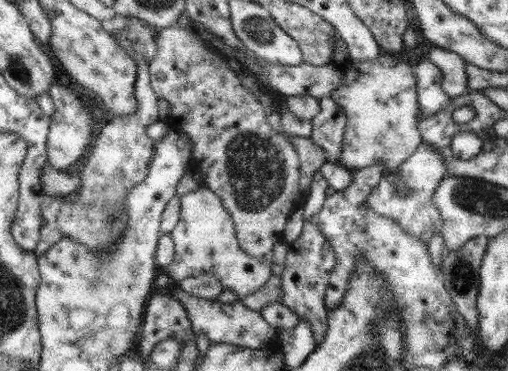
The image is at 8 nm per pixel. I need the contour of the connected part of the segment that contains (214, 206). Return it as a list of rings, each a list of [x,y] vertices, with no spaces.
[[[204,187],[200,194],[180,197],[180,202],[180,219],[169,234],[175,245],[173,261],[162,269],[170,276],[172,283],[209,272],[220,280],[223,290],[236,292],[237,300],[241,300],[268,282],[272,276],[270,266],[273,262],[260,262],[240,249],[234,221],[214,191]]]

